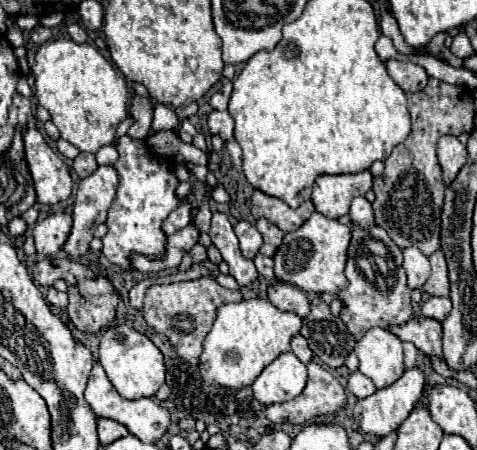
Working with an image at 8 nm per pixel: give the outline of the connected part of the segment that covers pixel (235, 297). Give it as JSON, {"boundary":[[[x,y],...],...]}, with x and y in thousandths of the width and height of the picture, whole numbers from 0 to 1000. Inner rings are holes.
{"boundary":[[[423,616],[411,624],[394,624],[394,629],[361,629],[361,633],[319,633],[306,642],[302,656],[302,709],[310,713],[314,727],[323,727],[335,744],[348,744],[361,762],[361,771],[369,776],[369,784],[411,811],[423,784],[423,762],[432,753],[432,744],[444,731],[449,704],[453,704],[453,687],[470,673],[470,669],[507,669],[503,647],[482,647],[461,638],[449,616]]]}

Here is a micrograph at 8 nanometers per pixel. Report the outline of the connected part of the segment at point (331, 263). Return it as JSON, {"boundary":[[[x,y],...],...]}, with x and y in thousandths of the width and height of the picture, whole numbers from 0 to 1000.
{"boundary":[[[658,469],[654,482],[629,509],[595,522],[595,536],[574,567],[579,620],[621,633],[633,647],[650,651],[709,651],[730,633],[730,620],[721,616],[730,540],[734,540],[730,500],[717,500]]]}

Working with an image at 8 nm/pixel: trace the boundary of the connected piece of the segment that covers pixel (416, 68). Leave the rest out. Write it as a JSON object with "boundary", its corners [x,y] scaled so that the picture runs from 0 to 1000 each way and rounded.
{"boundary":[[[809,136],[813,167],[847,198],[847,202],[885,202],[897,184],[893,153],[872,140],[847,140],[847,136]]]}

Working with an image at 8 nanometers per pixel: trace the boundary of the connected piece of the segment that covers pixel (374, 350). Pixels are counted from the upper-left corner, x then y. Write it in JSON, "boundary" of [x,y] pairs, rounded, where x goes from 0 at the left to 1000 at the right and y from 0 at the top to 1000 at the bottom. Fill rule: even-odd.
{"boundary":[[[771,731],[742,780],[755,798],[755,829],[780,842],[792,864],[822,856],[851,824],[843,807],[843,758],[813,731]]]}

